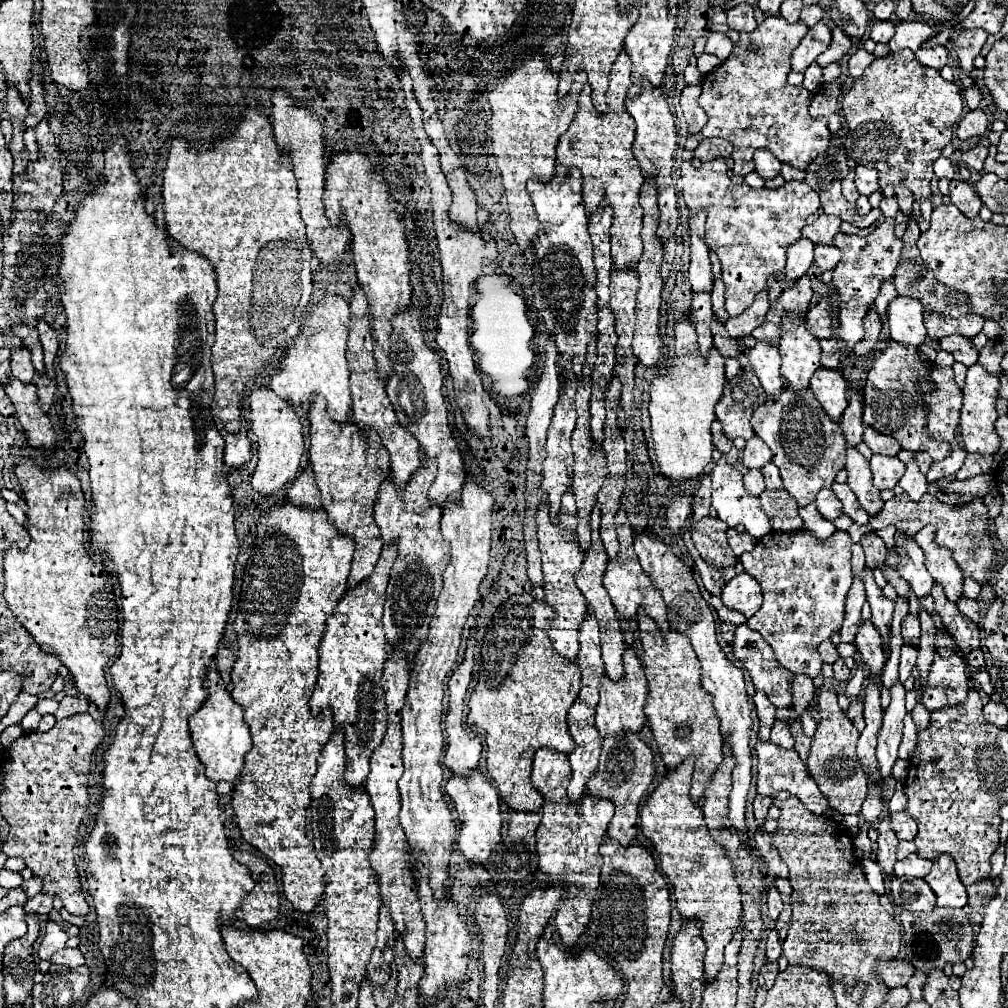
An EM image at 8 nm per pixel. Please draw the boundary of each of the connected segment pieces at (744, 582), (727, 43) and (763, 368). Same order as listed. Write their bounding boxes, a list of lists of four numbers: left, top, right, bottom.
[[721,573,763,619],[705,33,733,61],[749,341,785,397]]

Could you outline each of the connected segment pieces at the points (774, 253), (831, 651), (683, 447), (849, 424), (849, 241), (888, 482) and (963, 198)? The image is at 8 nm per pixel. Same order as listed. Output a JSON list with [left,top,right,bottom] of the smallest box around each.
[[681,157,819,317],[819,639,839,663],[649,319,725,481],[839,387,865,445],[833,219,903,349],[869,455,905,491],[949,181,983,217]]

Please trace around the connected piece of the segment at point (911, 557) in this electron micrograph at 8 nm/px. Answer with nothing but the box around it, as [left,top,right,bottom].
[895,533,933,597]

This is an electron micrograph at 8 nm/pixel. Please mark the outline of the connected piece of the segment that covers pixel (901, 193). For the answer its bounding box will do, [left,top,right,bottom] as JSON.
[895,187,913,215]

